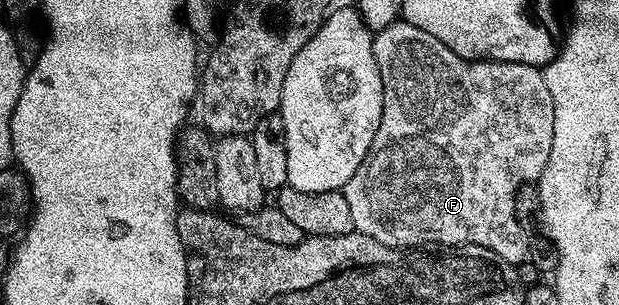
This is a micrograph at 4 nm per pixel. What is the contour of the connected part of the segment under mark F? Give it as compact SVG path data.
M399 19L393 21L388 27L377 30L373 34L374 54L376 55L376 67L380 67L380 79L382 80L382 90L384 91L384 111L380 115L380 127L376 127L376 139L372 139L372 147L368 147L368 155L364 155L364 159L360 163L360 167L356 171L356 175L352 175L352 179L348 179L345 187L345 195L348 199L348 207L352 210L352 223L355 230L364 235L368 235L372 239L376 239L380 243L384 243L393 249L417 249L419 247L457 247L459 245L473 245L475 250L485 251L495 257L504 259L512 266L520 264L528 257L530 253L531 238L527 237L526 232L520 227L520 223L516 219L516 195L518 188L522 185L537 183L541 177L544 167L548 167L548 155L552 155L552 131L554 130L554 108L552 107L552 94L548 92L548 83L544 79L542 69L537 65L525 65L524 63L512 63L511 61L488 61L485 59L470 60L460 55L456 55L456 51L452 51L448 47L444 47L444 43L440 43L440 39L432 39L432 35L428 35L428 31L420 31L420 27L416 27L410 21Z

